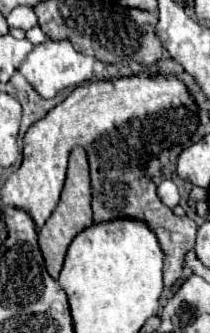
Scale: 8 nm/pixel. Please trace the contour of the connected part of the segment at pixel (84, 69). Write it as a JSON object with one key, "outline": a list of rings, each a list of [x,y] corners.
{"outline":[[[47,40],[43,44],[37,44],[31,50],[31,54],[21,64],[19,72],[31,82],[31,86],[43,98],[53,98],[55,94],[59,94],[61,90],[65,90],[69,86],[79,86],[83,82],[89,82],[93,78],[93,64],[95,64],[95,58],[85,56],[81,52],[75,52],[75,48],[71,46],[71,42]]]}

